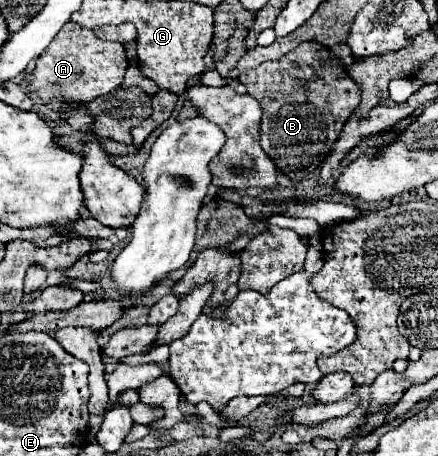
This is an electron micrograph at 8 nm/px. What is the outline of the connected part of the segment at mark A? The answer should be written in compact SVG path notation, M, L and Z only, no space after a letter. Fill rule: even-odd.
M66 22L46 52L38 58L36 68L30 74L24 72L22 84L36 92L52 112L64 118L64 114L86 106L94 98L104 96L120 86L126 66L128 58L120 42L104 42L96 38L92 30L82 28L76 22Z

